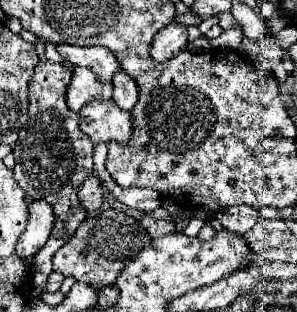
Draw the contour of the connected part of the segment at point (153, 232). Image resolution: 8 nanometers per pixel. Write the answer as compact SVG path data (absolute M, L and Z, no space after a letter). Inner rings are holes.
M144 213L142 217L142 227L148 231L150 237L162 237L162 235L168 235L168 233L174 233L176 227L172 221L164 221L164 219L156 219L152 217L152 213Z

